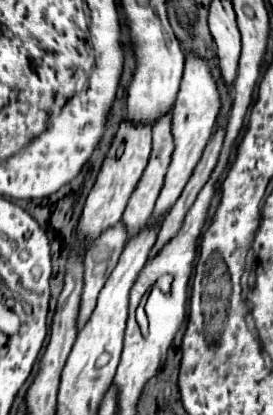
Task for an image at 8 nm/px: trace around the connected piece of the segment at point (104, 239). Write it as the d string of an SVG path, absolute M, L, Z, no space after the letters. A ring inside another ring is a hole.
M122 221L110 229L106 229L86 251L84 257L84 287L80 295L80 309L76 327L82 329L90 319L100 289L104 287L108 275L114 271L118 257L126 243L126 227Z

